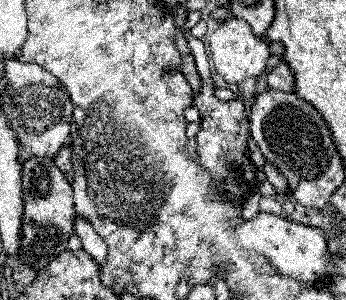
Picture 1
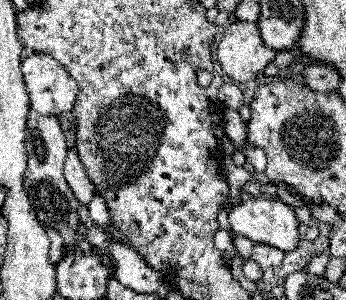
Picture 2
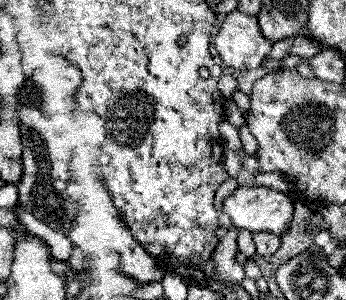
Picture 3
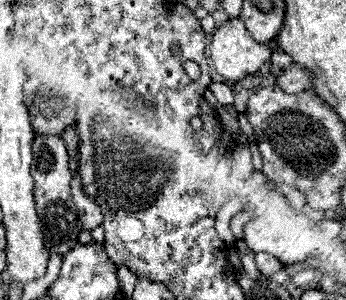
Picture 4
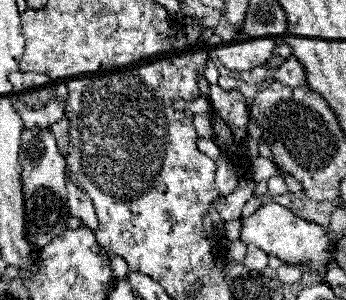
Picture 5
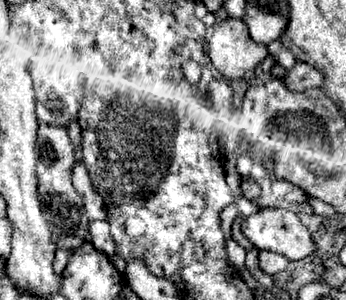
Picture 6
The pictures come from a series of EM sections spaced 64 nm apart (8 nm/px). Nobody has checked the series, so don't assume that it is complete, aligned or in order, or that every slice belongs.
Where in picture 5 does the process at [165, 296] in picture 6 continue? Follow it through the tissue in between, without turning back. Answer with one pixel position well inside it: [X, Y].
[152, 294]

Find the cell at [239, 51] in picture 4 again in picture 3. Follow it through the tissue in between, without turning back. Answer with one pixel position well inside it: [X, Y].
[240, 43]

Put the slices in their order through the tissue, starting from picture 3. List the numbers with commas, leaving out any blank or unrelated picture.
3, 2, 6, 4, 5, 1

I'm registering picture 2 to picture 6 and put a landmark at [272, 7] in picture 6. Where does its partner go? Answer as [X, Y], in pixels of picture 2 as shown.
[280, 10]

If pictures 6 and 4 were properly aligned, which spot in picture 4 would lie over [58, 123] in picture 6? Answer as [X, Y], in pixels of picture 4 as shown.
[57, 123]

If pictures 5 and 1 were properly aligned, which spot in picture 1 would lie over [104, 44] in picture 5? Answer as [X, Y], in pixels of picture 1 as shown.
[96, 19]

